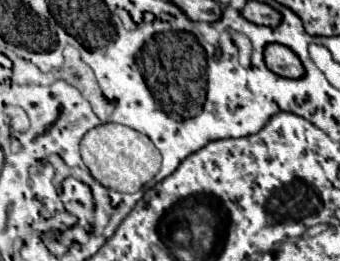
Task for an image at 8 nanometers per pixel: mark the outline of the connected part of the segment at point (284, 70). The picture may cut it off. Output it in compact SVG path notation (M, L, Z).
M267 44L267 50L263 52L263 60L271 72L285 78L301 78L303 66L301 60L295 56L293 50L279 44Z

